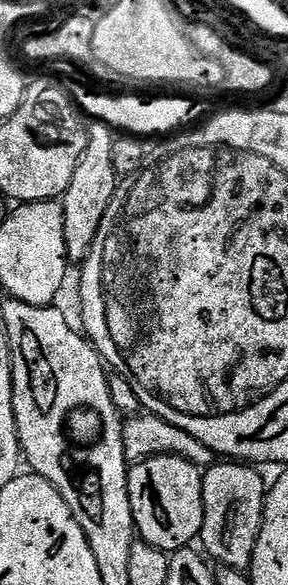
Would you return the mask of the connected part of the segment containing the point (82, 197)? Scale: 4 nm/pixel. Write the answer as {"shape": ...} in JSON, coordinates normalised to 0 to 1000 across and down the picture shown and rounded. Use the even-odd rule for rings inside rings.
{"shape":[[[333,205],[309,209],[292,265],[278,265],[278,279],[264,279],[264,294],[250,297],[250,313],[236,313],[226,330],[208,338],[222,361],[222,422],[233,448],[281,450],[295,446],[302,436],[319,429],[333,395],[347,395],[361,361],[375,361],[375,347],[389,347],[389,333],[403,333],[410,325],[417,299],[399,292],[389,279],[396,238],[399,229],[368,209]]]}

